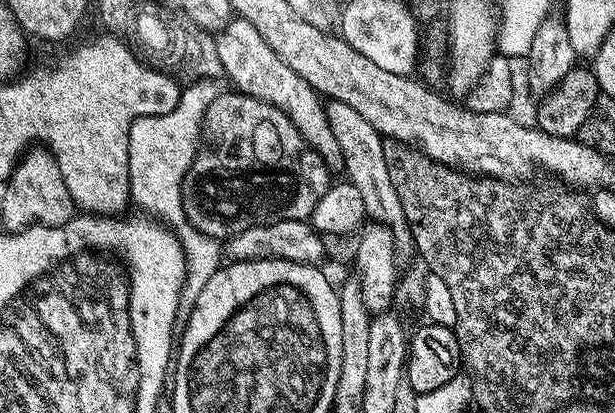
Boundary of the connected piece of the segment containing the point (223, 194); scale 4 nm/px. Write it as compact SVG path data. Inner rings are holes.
M225 90L206 110L202 139L192 158L190 170L184 176L180 197L186 218L202 234L227 238L250 226L282 222L283 220L308 220L318 198L330 186L330 171L323 158L302 138L298 126L274 105L250 97L237 90Z

